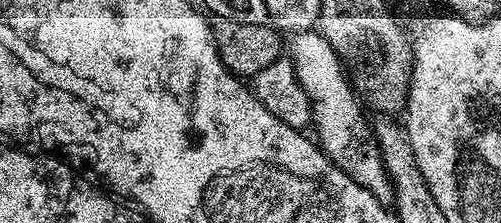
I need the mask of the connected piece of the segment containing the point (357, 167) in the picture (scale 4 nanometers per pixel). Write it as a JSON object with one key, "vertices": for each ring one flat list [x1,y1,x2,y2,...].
{"vertices":[[316,29,296,32,290,39,293,40,290,43,288,40,287,43,288,58,292,59,297,79,303,85,309,100,313,102,313,123,315,128,317,127,316,142,336,167,343,169,354,181,363,185,363,189,371,192,382,205,392,204,393,182,389,180,385,162,381,159,381,150,371,134,371,125,369,127,361,116,362,104,335,49,331,49,331,45]]}

